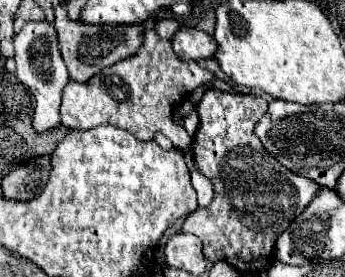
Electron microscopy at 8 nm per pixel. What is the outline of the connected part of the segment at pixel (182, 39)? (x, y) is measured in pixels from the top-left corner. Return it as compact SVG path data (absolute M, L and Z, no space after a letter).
M181 27L171 41L173 41L173 51L181 59L197 61L201 57L213 57L217 51L215 39L195 27Z

